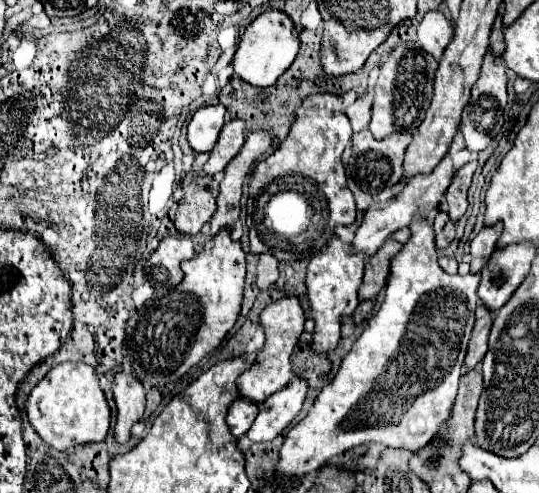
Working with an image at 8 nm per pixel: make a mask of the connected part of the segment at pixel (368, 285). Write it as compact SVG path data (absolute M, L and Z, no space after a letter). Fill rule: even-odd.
M386 241L368 261L366 261L366 269L364 269L364 281L358 289L358 297L360 301L366 299L374 299L380 289L386 285L388 275L390 275L390 261L392 257L396 257L396 253L400 253L402 245L396 241Z

